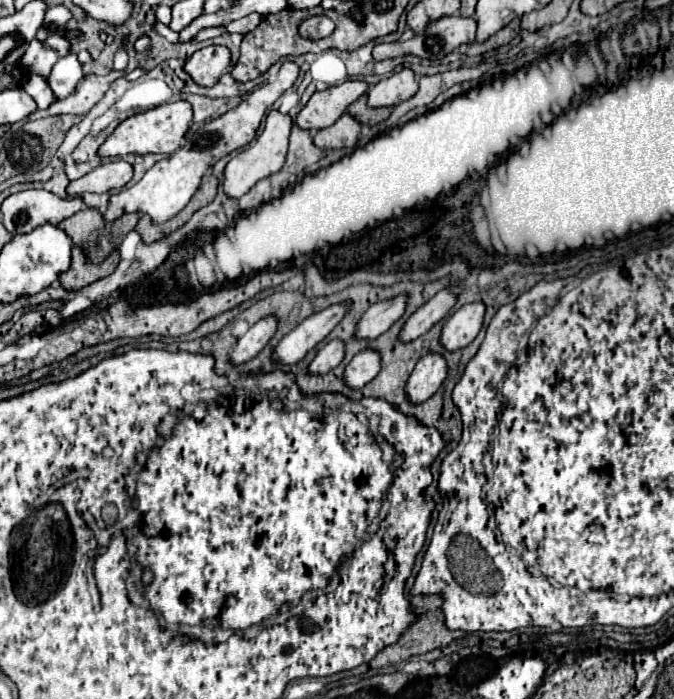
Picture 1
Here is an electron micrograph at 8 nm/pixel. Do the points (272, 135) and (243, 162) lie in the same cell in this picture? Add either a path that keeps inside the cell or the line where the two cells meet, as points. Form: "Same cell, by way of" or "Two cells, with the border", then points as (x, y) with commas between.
Same cell, by way of (259, 149)

